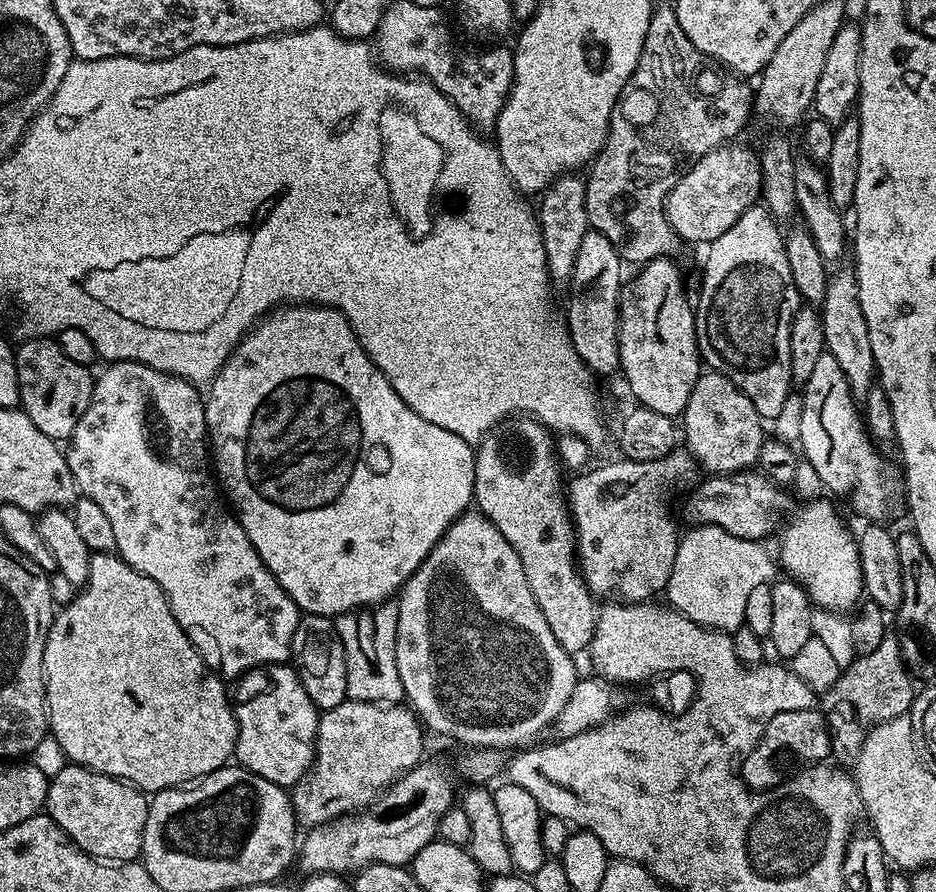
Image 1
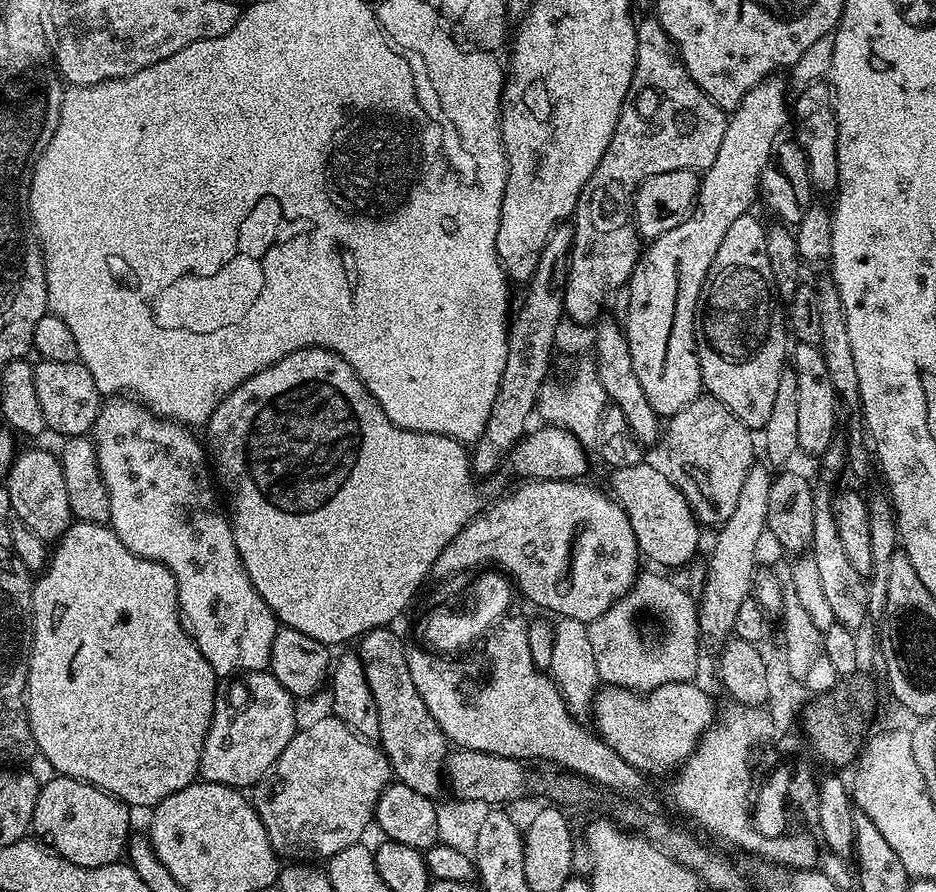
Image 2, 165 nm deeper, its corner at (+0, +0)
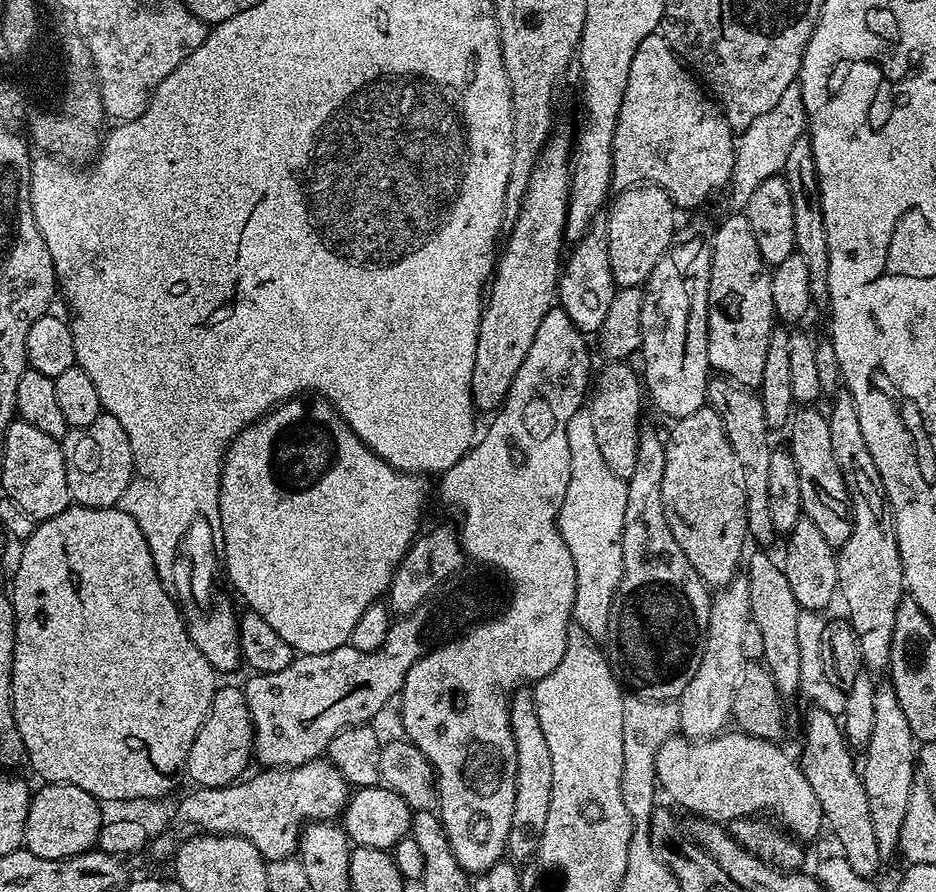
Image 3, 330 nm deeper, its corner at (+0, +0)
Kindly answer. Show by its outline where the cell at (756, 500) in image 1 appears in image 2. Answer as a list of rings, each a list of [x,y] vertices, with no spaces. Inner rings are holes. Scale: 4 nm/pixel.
[[[641,462],[632,467],[613,469],[609,475],[611,475],[609,489],[616,502],[624,509],[630,520],[630,526],[634,526],[634,538],[640,547],[641,557],[645,561],[653,560],[654,563],[661,564],[656,566],[664,570],[680,568],[683,564],[690,563],[696,547],[700,544],[702,528],[692,512],[691,505],[688,504],[688,496],[669,480],[667,471],[663,467],[656,468],[647,462]]]

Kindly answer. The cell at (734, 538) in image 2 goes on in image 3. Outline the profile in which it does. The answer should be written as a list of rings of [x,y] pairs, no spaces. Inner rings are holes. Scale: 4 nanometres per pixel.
[[[737,575],[717,592],[720,593],[712,596],[702,662],[698,662],[698,670],[694,678],[690,678],[690,686],[686,686],[678,698],[679,731],[689,738],[719,736],[725,731],[727,724],[724,723],[732,720],[734,682],[738,682],[738,674],[742,674],[746,663],[742,654],[742,637],[752,614],[747,575]]]

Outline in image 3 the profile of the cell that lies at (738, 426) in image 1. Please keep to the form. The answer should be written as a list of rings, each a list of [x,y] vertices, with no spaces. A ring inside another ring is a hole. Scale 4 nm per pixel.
[[[705,406],[694,410],[694,414],[686,414],[686,418],[675,421],[671,425],[672,433],[667,433],[664,449],[666,450],[666,471],[662,473],[662,502],[666,510],[666,518],[670,530],[674,534],[674,538],[678,542],[678,546],[682,546],[682,554],[686,554],[686,558],[690,562],[690,566],[694,566],[697,574],[704,579],[705,584],[709,586],[723,586],[729,584],[737,575],[738,569],[741,567],[744,552],[744,540],[749,539],[748,523],[746,522],[746,482],[742,479],[742,465],[738,463],[738,458],[734,454],[734,446],[730,446],[730,438],[728,431],[724,429],[722,418],[710,406]]]

